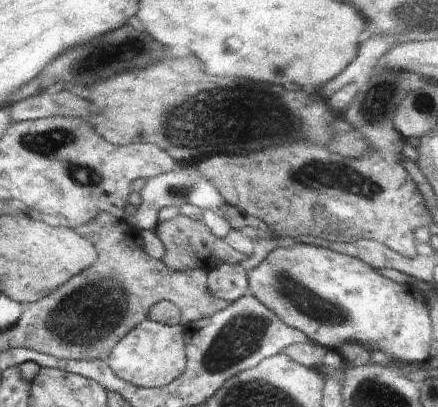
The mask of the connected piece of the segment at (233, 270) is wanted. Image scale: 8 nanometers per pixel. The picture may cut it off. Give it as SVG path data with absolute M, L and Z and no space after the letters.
M223 264L208 270L209 295L225 303L234 303L248 291L247 272L238 264Z

